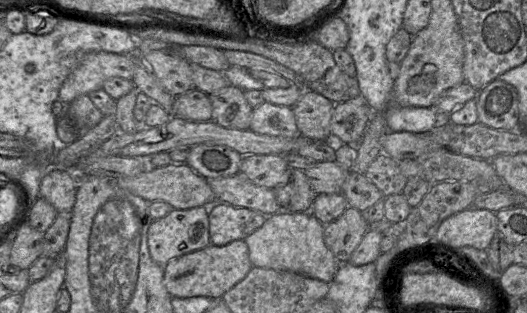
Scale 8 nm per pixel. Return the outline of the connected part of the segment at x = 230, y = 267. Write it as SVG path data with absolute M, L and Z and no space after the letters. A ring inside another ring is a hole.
M235 240L224 246L209 244L205 248L184 254L163 266L163 283L171 297L221 297L243 280L252 269L248 246L244 240Z

